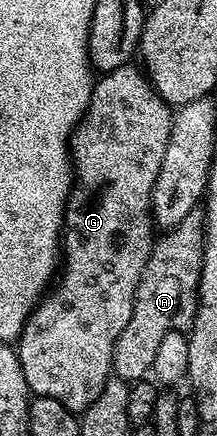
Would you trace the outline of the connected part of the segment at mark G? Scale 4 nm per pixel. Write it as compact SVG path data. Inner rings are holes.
M133 63L120 66L116 70L105 73L101 77L102 81L99 84L97 81L93 85L90 93L90 105L86 108L86 115L82 117L82 123L75 128L72 137L72 163L76 179L70 199L66 204L64 263L61 265L60 275L57 277L52 291L42 298L33 315L27 320L22 335L16 344L18 361L24 370L24 378L31 393L35 397L47 396L48 398L56 398L56 402L60 402L68 411L75 414L81 414L86 411L86 408L92 406L92 402L96 402L96 398L100 398L107 380L111 379L114 366L114 347L120 338L120 334L124 334L124 326L128 326L128 322L132 318L134 313L134 296L138 293L138 287L142 285L142 275L150 257L150 249L156 243L156 235L154 236L156 225L152 211L154 187L156 186L156 178L160 174L160 162L164 162L166 151L168 150L172 108L171 105L163 100L161 92L148 79L147 73L141 67L138 67L139 69L134 67Z

